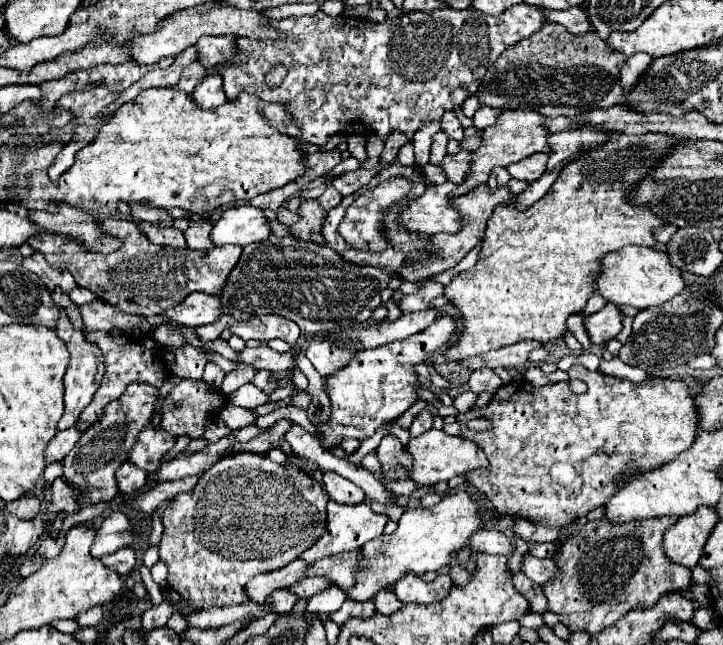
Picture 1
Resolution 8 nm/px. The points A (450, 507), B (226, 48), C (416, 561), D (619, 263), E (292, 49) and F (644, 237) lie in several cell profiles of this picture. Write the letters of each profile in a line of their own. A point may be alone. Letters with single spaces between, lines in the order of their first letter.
A C
B
D
E
F

